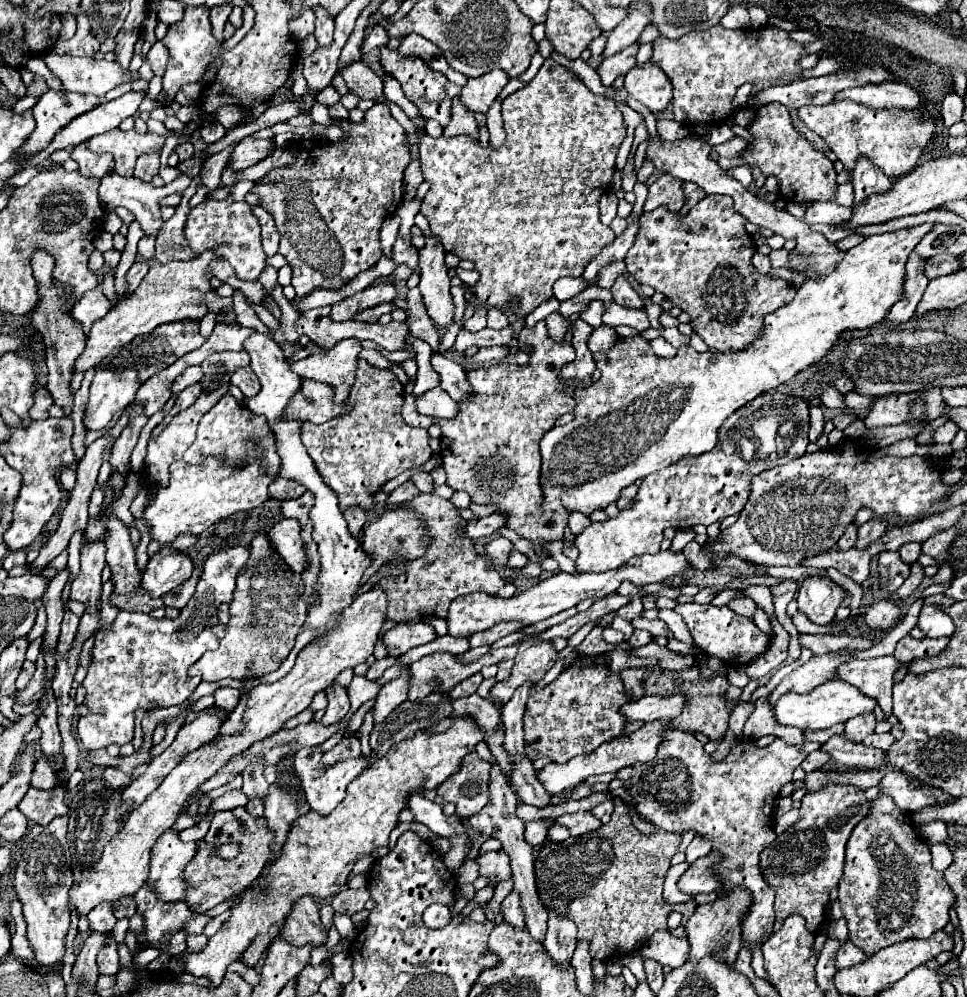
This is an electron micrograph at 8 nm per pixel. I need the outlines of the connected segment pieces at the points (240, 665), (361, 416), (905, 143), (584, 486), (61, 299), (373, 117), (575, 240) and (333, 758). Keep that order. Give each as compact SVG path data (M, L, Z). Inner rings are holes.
M274 517L256 539L250 543L250 559L246 571L236 579L234 601L230 603L230 621L226 623L226 635L220 639L216 651L204 653L196 665L190 667L190 675L200 675L202 681L220 681L226 677L248 679L276 671L294 647L294 637L304 625L306 603L302 599L304 581L300 573L294 573L264 537L264 531L276 523Z
M358 359L358 369L356 369L356 379L354 385L350 387L350 395L346 399L350 405L350 411L344 415L338 415L336 419L330 419L322 425L314 423L304 423L302 425L302 443L308 449L308 455L314 459L316 469L320 471L324 483L338 495L340 509L344 511L346 507L362 507L362 509L372 509L374 501L370 495L380 489L382 483L388 479L394 479L396 475L404 473L406 469L412 469L416 465L426 463L432 457L432 449L428 445L430 435L422 427L410 427L404 423L400 409L404 403L404 387L398 381L398 377L388 371L388 369L378 369L370 365L364 359Z
M840 101L824 107L804 105L798 109L798 117L808 129L814 129L828 143L828 147L836 153L836 157L844 163L848 171L854 167L858 155L866 155L880 169L884 169L884 173L890 179L898 179L914 169L922 149L926 147L926 143L934 133L934 121L930 119L930 115L922 115L920 111L904 111L904 109L872 111L868 107L850 101Z
M922 223L916 227L866 237L844 255L834 273L820 277L818 281L804 281L788 305L776 309L764 319L764 335L742 351L698 353L690 345L682 345L676 357L660 359L654 355L650 343L636 335L628 339L622 337L608 353L594 353L594 361L602 371L602 377L588 389L576 391L572 395L576 399L574 421L562 427L552 427L552 431L544 433L540 441L540 485L544 503L560 501L568 513L580 511L590 515L596 509L606 509L620 497L622 489L630 487L638 479L644 479L648 473L676 463L682 455L702 455L714 449L718 441L718 429L728 415L732 415L760 393L786 383L798 371L820 361L838 341L844 329L872 327L890 311L890 307L902 297L906 259L934 225Z
M36 249L32 253L31 266L34 279L38 284L38 295L40 301L34 309L32 315L32 327L36 327L36 331L42 335L46 345L46 365L48 365L48 391L54 397L54 403L60 405L66 415L70 415L72 411L72 403L74 397L70 393L70 379L72 379L72 367L76 357L84 351L84 343L86 343L86 335L82 331L82 323L76 321L70 313L70 295L66 291L66 287L60 287L54 283L52 279L52 267L54 267L54 259L44 251L44 249Z
M374 103L374 107L364 113L362 123L354 123L350 119L332 123L344 131L344 139L330 143L324 143L322 139L294 139L292 175L284 179L284 175L270 171L270 175L262 177L252 187L252 193L260 197L260 205L276 221L276 229L280 233L278 253L284 255L292 267L292 287L298 297L316 287L340 289L360 271L376 265L382 255L378 231L384 217L394 213L402 203L402 177L410 163L408 149L404 147L404 129L390 115L388 105ZM292 187L308 187L308 199L316 203L320 219L332 227L332 235L336 235L336 243L340 243L340 259L332 259L332 263L324 263L324 267L308 267L308 263L296 255L296 247L288 243L288 231L284 231L284 223L288 223L288 207L292 207Z
M552 59L542 63L526 87L502 101L502 119L508 137L500 149L492 149L490 145L482 147L466 135L438 139L426 135L420 141L422 173L430 183L420 213L428 219L430 231L440 237L446 253L476 263L480 279L474 285L474 297L488 307L512 309L518 319L524 319L542 301L552 297L552 285L560 277L582 276L590 259L616 237L616 233L600 221L598 199L604 187L610 185L614 159L626 137L626 129L622 111L612 99L594 95L576 73ZM514 297L518 303L512 301Z
M344 737L344 739L340 739L340 743L334 749L324 753L322 763L324 765L334 765L342 759L358 757L358 755L360 755L360 739L358 737Z

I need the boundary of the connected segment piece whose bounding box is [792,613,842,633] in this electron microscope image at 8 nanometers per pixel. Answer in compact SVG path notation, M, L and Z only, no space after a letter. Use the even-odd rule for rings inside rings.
M796 613L796 615L792 617L792 621L794 621L794 627L796 627L800 633L830 633L830 631L838 633L838 631L842 631L842 625L834 625L832 629L830 629L830 627L814 625L804 613Z

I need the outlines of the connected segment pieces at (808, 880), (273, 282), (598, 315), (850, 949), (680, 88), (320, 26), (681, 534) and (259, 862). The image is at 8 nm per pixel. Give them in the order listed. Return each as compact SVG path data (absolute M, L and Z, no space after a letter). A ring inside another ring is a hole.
M826 785L820 791L808 791L800 805L800 821L778 835L768 849L760 853L760 871L764 881L782 881L776 887L776 921L772 931L780 929L790 915L802 915L812 933L828 919L830 891L838 885L844 867L844 847L856 823L868 815L870 803L864 793L852 785Z
M266 265L266 267L264 267L264 271L262 271L262 275L258 277L258 281L262 283L262 287L264 287L266 295L270 295L270 291L278 285L278 269L274 269L274 267Z
M594 299L594 301L590 301L590 303L586 305L586 309L582 311L582 319L594 329L598 328L602 325L602 315L604 315L604 311L606 311L604 303L598 301L598 299Z
M846 941L840 951L836 951L836 967L838 969L844 969L844 967L852 967L852 965L858 965L866 959L866 953L858 947L854 947L850 941Z
M714 25L712 29L706 31L694 31L688 33L680 39L666 39L658 37L652 41L654 55L652 61L662 67L662 71L668 75L673 87L672 113L678 123L687 126L694 126L700 123L722 123L730 113L734 111L732 107L732 97L736 95L736 89L746 83L746 81L756 81L756 89L764 89L770 85L782 85L798 79L798 73L802 71L798 65L798 59L808 55L800 43L794 43L784 31L774 29L774 27L762 27L760 31L756 29L724 29L722 25Z
M312 7L316 15L316 39L318 45L330 45L332 43L332 33L334 33L334 17L328 17L328 13L322 7Z
M691 528L689 529L677 529L674 539L669 548L672 552L680 552L686 546L686 544L695 538L696 533Z
M236 807L230 811L216 811L216 815L212 817L210 831L204 837L204 845L198 849L198 853L194 855L194 859L188 863L184 871L188 883L186 903L196 913L200 913L246 889L268 863L268 855L272 855L270 845L272 845L272 833L268 831L268 821L264 817L252 817L244 807ZM228 841L236 841L240 845L238 857L234 857L232 861L224 861L224 859L216 859L216 855L210 855L212 845L222 845Z

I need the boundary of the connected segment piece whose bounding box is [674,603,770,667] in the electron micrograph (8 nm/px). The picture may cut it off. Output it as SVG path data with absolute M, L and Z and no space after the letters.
M684 603L684 605L676 605L674 607L676 613L682 615L684 623L688 625L692 637L694 637L694 643L706 651L708 655L714 655L714 657L720 657L722 661L726 661L728 665L732 667L742 667L746 665L750 659L754 659L758 653L762 653L764 649L768 649L768 635L764 635L756 623L748 617L742 617L742 615L736 615L730 607L722 605L722 607L716 607L712 603L708 605L698 605L698 603Z

